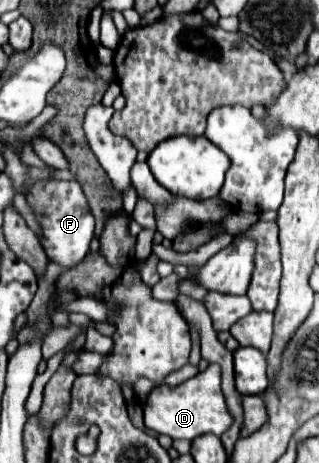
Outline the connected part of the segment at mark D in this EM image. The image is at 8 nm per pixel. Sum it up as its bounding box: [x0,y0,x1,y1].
[144,363,234,441]

